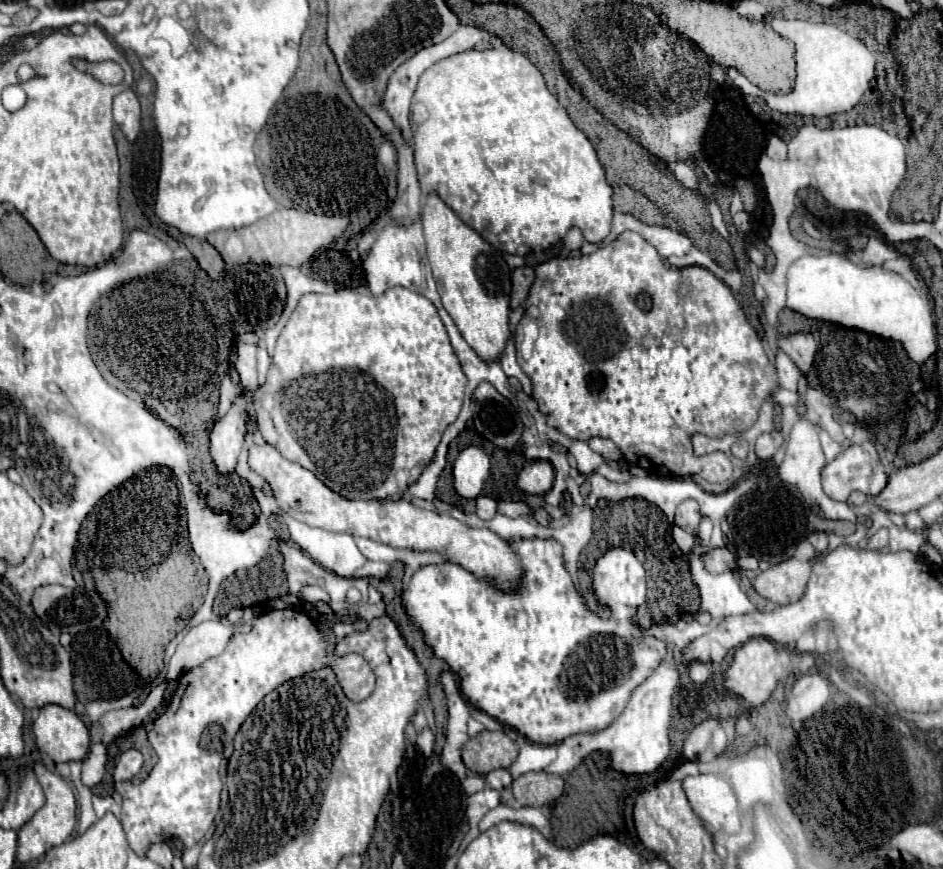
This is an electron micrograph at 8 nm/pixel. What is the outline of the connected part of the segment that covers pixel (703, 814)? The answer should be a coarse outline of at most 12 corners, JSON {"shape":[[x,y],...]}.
{"shape":[[717,775],[683,779],[697,817],[739,833],[739,803]]}

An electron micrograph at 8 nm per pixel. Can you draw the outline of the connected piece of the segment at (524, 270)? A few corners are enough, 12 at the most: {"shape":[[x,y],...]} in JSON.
{"shape":[[531,267],[511,273],[511,309],[523,305],[535,273]]}

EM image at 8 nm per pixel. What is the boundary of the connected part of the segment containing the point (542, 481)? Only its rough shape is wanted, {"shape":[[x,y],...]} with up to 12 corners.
{"shape":[[533,461],[517,475],[521,493],[541,495],[553,485],[553,467]]}

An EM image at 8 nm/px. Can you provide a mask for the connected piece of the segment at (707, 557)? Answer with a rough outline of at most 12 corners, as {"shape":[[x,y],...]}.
{"shape":[[727,549],[701,555],[705,569],[715,575],[735,569]]}

